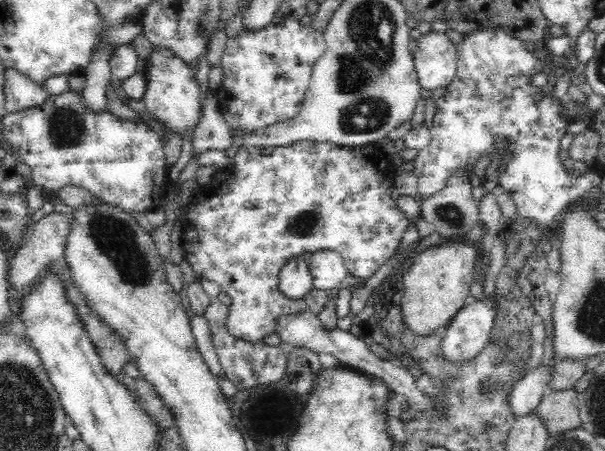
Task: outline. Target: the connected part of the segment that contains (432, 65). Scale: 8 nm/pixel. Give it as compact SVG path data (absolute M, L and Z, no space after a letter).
M431 30L422 35L412 59L418 83L425 92L449 86L457 74L455 44L445 33Z

